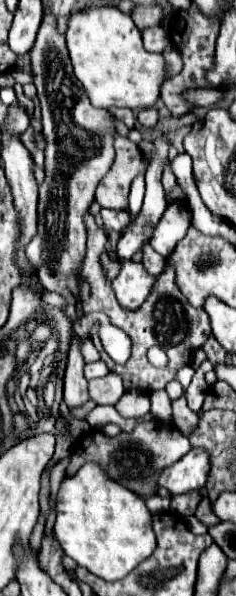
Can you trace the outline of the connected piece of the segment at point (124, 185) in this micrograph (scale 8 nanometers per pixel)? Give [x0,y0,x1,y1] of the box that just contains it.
[95,138,149,210]

